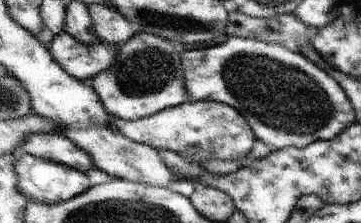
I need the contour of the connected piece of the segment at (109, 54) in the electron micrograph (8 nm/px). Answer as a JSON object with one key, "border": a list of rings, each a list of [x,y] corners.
{"border":[[[66,31],[54,34],[53,39],[45,46],[52,54],[52,58],[68,74],[81,81],[94,78],[102,70],[108,70],[118,56],[119,45],[110,46],[100,44],[82,44],[72,38]]]}

